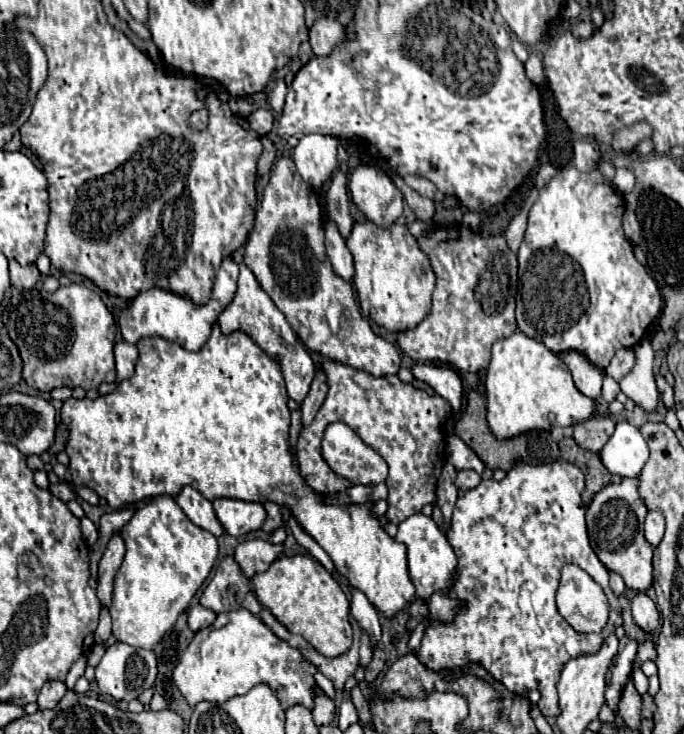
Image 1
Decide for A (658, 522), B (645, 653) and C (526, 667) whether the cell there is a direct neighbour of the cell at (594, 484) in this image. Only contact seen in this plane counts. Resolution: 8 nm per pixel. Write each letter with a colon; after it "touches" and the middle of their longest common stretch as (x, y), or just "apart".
A: apart
B: apart
C: touches (582, 472)

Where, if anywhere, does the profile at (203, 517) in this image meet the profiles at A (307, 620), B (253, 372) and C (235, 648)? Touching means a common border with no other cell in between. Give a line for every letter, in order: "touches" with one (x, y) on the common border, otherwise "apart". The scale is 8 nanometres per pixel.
A: apart
B: touches (196, 490)
C: apart

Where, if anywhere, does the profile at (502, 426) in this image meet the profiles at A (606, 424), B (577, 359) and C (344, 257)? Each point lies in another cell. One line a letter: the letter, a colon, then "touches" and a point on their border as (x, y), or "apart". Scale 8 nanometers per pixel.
A: touches (584, 420)
B: touches (572, 378)
C: apart

